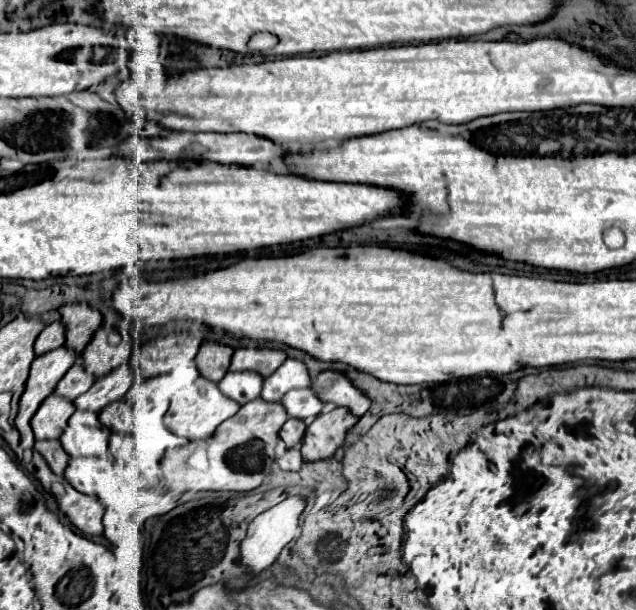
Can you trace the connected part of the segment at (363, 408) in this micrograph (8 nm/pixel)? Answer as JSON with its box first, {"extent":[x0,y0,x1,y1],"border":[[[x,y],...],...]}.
{"extent":[312,369,372,417],"border":[[[336,369],[322,371],[312,381],[312,389],[322,401],[332,401],[338,407],[348,407],[358,417],[364,415],[368,411],[368,405],[372,403],[368,401],[368,397],[364,397],[364,393],[360,393],[360,389],[356,389],[356,385],[352,385],[352,381],[348,381],[346,373]]]}

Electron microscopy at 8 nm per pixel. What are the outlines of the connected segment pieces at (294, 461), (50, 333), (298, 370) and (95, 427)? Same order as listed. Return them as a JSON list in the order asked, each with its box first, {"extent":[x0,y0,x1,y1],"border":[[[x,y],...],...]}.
[{"extent":[276,447,302,471],"border":[[[292,447],[292,449],[288,449],[276,463],[280,465],[280,469],[286,469],[286,471],[296,471],[296,469],[300,469],[300,465],[302,465],[300,447]]]},{"extent":[34,321,64,355],"border":[[[56,321],[56,323],[46,325],[44,331],[38,335],[38,339],[34,343],[34,351],[36,351],[36,355],[42,355],[42,353],[58,349],[62,345],[64,345],[64,325],[62,325],[62,321]]]},{"extent":[262,357,310,401],"border":[[[288,357],[280,365],[280,369],[276,369],[276,373],[272,373],[272,377],[264,381],[262,397],[266,401],[280,401],[290,389],[308,387],[308,385],[310,385],[310,375],[308,375],[306,365],[298,359]]]},{"extent":[60,409,110,457],"border":[[[80,409],[70,417],[68,427],[60,437],[70,457],[104,455],[108,451],[108,439],[110,439],[110,429],[104,429],[104,425],[100,425],[98,413],[88,413]]]}]

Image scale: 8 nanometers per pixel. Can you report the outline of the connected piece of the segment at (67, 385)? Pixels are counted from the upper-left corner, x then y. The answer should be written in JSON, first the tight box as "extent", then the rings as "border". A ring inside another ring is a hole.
{"extent":[56,359,94,399],"border":[[[78,359],[76,365],[72,365],[72,369],[60,379],[58,387],[56,387],[56,395],[62,395],[62,397],[68,397],[68,399],[76,399],[80,397],[82,393],[86,393],[94,383],[94,377],[88,377],[88,373],[84,373],[84,365],[82,361]]]}

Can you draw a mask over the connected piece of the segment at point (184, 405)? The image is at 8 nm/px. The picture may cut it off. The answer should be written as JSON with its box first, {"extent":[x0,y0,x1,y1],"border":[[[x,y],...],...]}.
{"extent":[164,377,240,441],"border":[[[198,377],[192,385],[188,385],[186,389],[178,391],[172,401],[170,401],[170,407],[164,415],[164,423],[166,427],[176,433],[176,435],[182,435],[182,437],[188,437],[190,441],[196,441],[196,439],[206,439],[214,433],[214,429],[228,417],[232,417],[236,411],[240,409],[240,405],[236,405],[236,401],[224,397],[224,393],[220,393],[218,389],[218,383],[212,383],[208,381],[206,377]]]}

